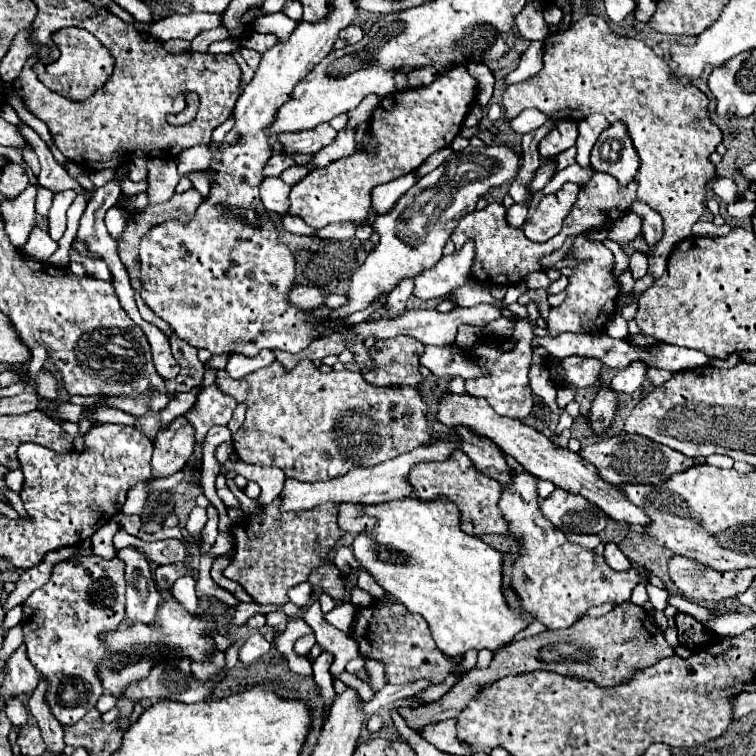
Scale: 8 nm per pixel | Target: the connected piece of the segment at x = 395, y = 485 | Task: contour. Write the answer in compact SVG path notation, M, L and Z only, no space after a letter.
M433 440L425 446L419 446L413 452L407 452L403 456L397 456L393 460L387 460L379 466L373 468L353 468L351 472L347 472L341 478L335 480L327 480L327 482L297 482L297 480L287 480L285 488L283 488L283 504L281 510L283 512L301 512L301 510L311 510L319 504L325 502L351 502L351 504L381 504L381 502L391 502L391 500L399 500L399 498L417 498L415 492L411 490L411 482L409 482L409 472L413 466L417 466L419 462L443 462L451 456L451 452L457 446L451 440Z

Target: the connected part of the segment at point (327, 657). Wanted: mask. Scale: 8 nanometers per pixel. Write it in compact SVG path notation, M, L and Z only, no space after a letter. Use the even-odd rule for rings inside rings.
M321 652L319 658L313 660L313 678L321 690L321 696L325 700L325 706L329 708L335 700L335 690L333 690L333 676L329 672L331 668L331 662L333 662L333 654L331 652Z

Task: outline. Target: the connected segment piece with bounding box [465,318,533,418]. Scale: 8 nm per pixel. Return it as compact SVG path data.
M517 318L515 322L515 332L511 336L513 340L517 340L515 348L509 352L503 352L499 344L481 344L475 348L475 360L489 368L491 376L487 378L477 378L477 380L467 380L467 392L473 396L481 396L485 398L493 410L501 416L511 416L511 418L525 418L531 414L533 410L533 392L529 388L529 380L527 380L527 372L531 366L531 338L533 338L533 330L531 324L523 318Z

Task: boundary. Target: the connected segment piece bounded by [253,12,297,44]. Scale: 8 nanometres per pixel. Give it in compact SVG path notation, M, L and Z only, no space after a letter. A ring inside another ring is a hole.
M277 12L277 14L269 14L269 16L263 16L263 20L259 18L257 22L253 22L253 28L257 32L267 32L267 34L275 34L277 36L277 42L279 44L285 44L291 36L291 32L295 30L295 22L291 18L287 18L283 12Z

